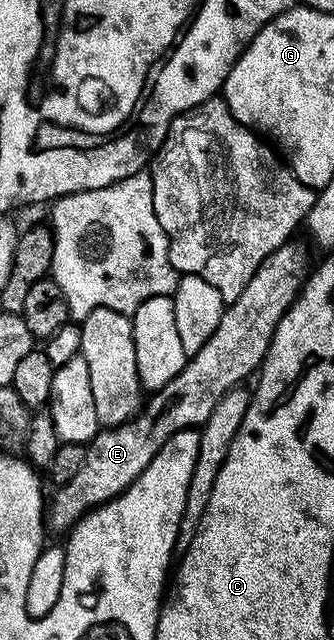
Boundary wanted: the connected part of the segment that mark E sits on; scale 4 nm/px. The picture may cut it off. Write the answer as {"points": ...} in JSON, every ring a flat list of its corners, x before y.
{"points":[[298,240,285,242,272,252,272,256,263,260,252,280,248,280,248,288,244,288,244,292,240,292,240,296,233,298,223,309,216,330,205,340,204,346,195,355,187,357,183,370,163,387,155,389,130,421,113,428,99,429,98,435,86,446,80,472,65,486,55,489,51,498,49,495,44,510,44,522,49,529,51,526,56,533,65,535,94,507,123,494,136,476,152,464,171,436,181,430,201,428,223,396,232,387,243,385,247,381,245,378,250,373,251,377,261,367,286,309,306,285,309,262,305,248]]}

